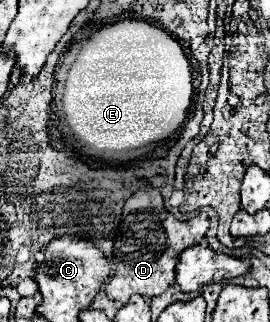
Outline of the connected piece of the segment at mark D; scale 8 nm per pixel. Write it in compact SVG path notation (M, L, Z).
M158 188L138 190L124 204L122 224L114 240L112 260L114 260L116 272L106 284L106 296L126 304L132 294L142 294L152 298L166 292L168 286L174 284L176 264L180 254L186 248L196 246L206 236L206 230L208 230L206 212L200 212L196 218L188 222L180 222L164 208L164 198Z

